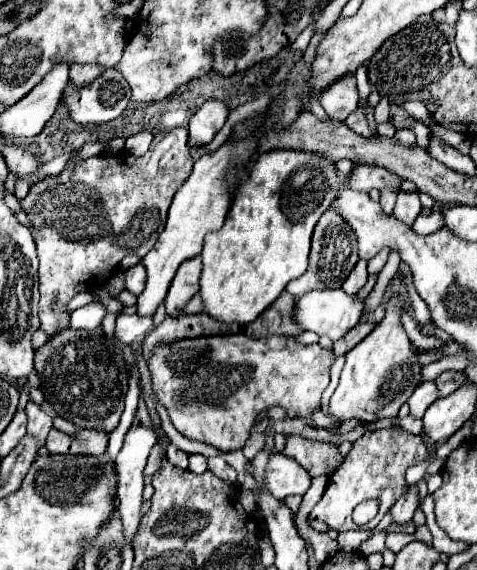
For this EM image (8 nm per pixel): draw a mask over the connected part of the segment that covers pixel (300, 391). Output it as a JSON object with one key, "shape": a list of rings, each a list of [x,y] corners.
{"shape":[[[244,334],[232,336],[200,336],[176,340],[168,346],[156,346],[152,358],[148,360],[148,370],[152,376],[154,392],[160,404],[166,406],[174,428],[190,438],[218,448],[222,454],[242,448],[248,440],[250,428],[262,410],[280,406],[286,410],[288,418],[300,418],[306,426],[316,428],[312,422],[314,410],[320,408],[320,396],[330,384],[330,366],[334,354],[324,350],[320,344],[304,346],[292,336],[266,336],[250,338]]]}

